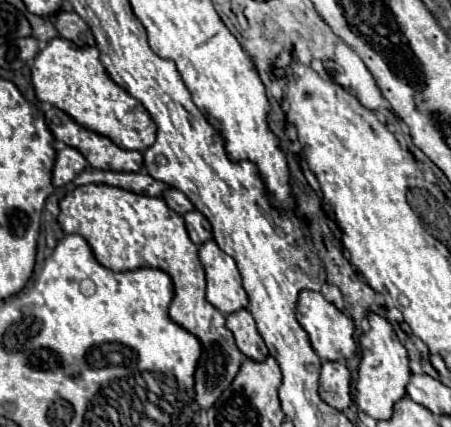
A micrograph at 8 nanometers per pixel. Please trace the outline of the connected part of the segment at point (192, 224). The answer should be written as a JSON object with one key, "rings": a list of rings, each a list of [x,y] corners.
{"rings":[[[198,210],[194,212],[188,212],[184,214],[184,222],[186,222],[186,228],[188,228],[188,234],[190,234],[190,240],[194,244],[206,244],[214,238],[214,232],[212,232],[212,226],[210,222],[206,220],[204,214],[200,214]]]}

